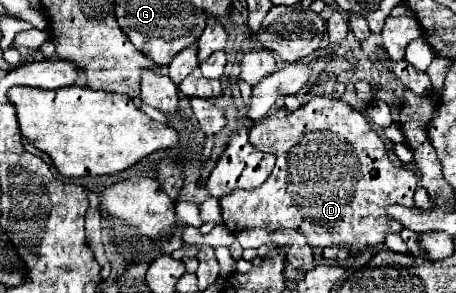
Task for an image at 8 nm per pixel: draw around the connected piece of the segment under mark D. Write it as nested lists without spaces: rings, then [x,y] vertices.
[[[313,97],[297,113],[287,113],[281,107],[251,127],[249,143],[259,151],[273,153],[277,161],[269,179],[255,191],[233,191],[219,199],[223,223],[231,233],[257,227],[267,231],[299,229],[315,249],[347,247],[357,251],[365,245],[381,245],[387,233],[403,229],[385,215],[385,207],[391,203],[413,207],[417,177],[389,161],[385,143],[351,105]]]

